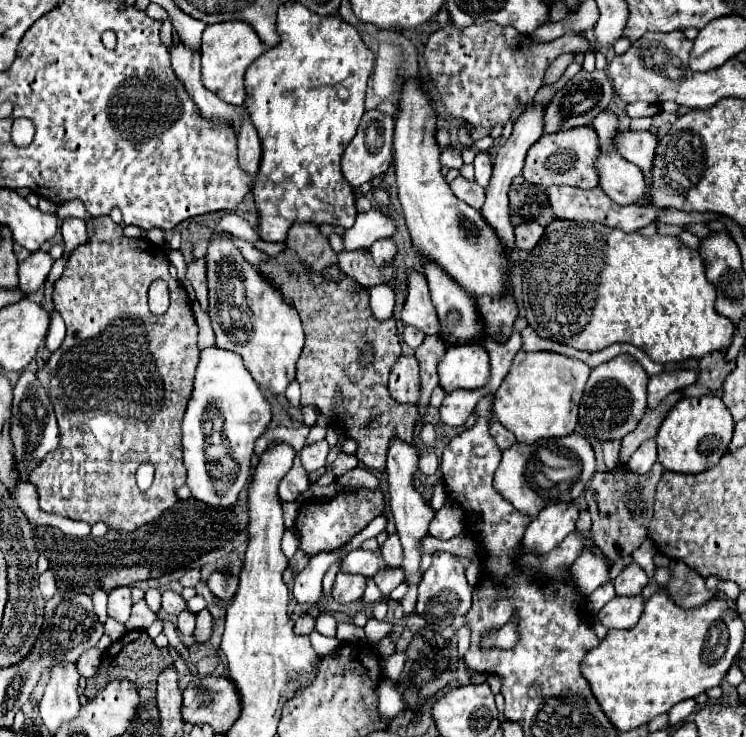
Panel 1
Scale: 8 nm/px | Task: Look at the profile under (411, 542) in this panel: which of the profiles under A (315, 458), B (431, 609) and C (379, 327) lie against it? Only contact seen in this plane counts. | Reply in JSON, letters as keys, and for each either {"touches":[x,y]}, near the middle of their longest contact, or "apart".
{"A":"apart","B":{"touches":[417,591]},"C":{"touches":[390,444]}}

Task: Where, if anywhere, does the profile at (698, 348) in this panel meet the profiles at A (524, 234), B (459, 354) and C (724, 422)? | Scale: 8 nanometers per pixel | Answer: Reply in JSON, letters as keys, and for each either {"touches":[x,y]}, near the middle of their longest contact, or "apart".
{"A":{"touches":[537,241]},"B":"apart","C":"apart"}

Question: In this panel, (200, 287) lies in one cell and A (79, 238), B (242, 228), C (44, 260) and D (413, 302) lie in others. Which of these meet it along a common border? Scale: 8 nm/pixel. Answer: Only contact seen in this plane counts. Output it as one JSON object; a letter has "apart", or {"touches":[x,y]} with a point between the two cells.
{"A":"apart","B":"apart","C":"apart","D":"apart"}

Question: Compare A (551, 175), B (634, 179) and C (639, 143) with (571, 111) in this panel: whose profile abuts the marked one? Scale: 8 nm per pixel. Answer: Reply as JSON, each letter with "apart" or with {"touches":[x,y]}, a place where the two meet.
{"A":{"touches":[567,130]},"B":"apart","C":"apart"}

